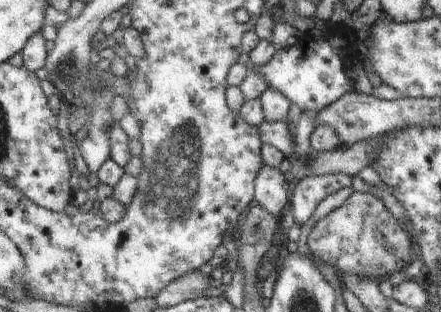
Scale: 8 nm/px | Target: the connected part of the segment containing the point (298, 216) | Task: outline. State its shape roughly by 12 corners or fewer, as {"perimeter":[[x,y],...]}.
{"perimeter":[[346,173],[308,175],[289,194],[294,222],[310,220],[321,200],[352,186]]}

